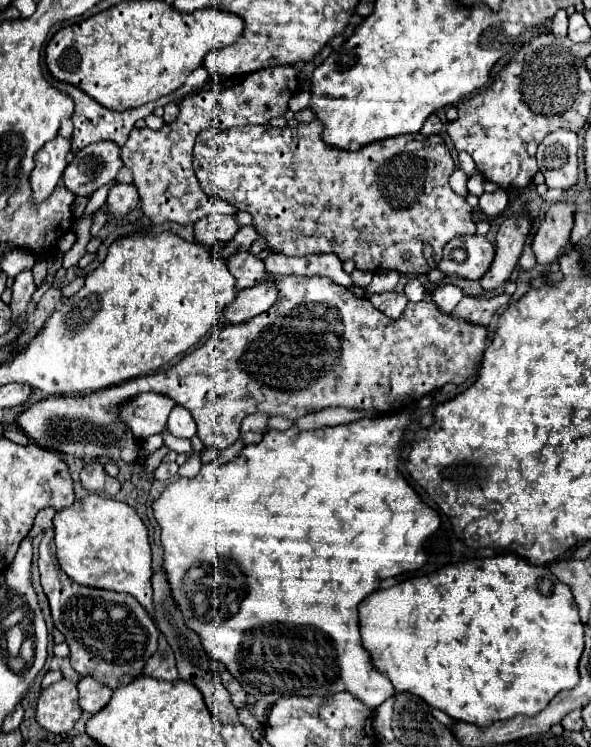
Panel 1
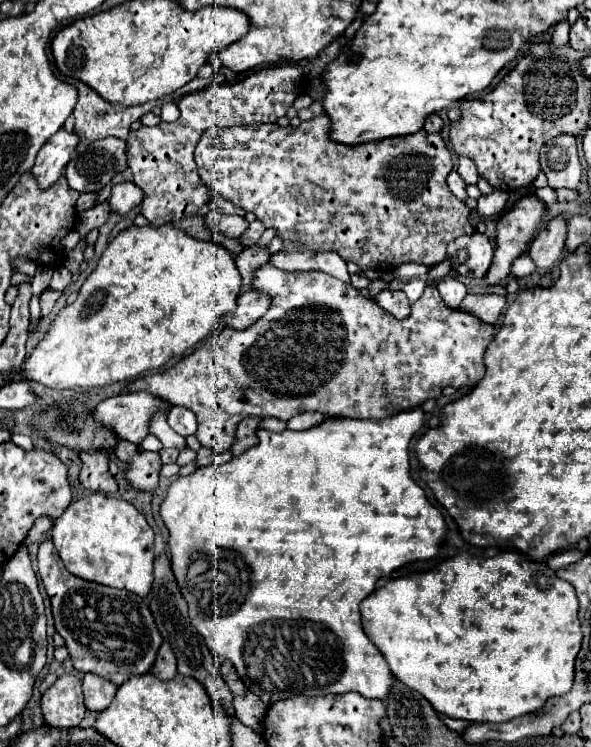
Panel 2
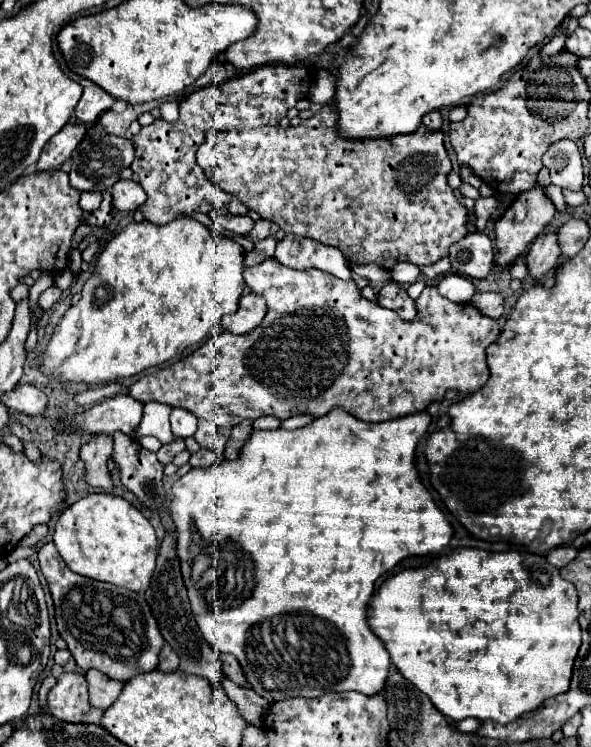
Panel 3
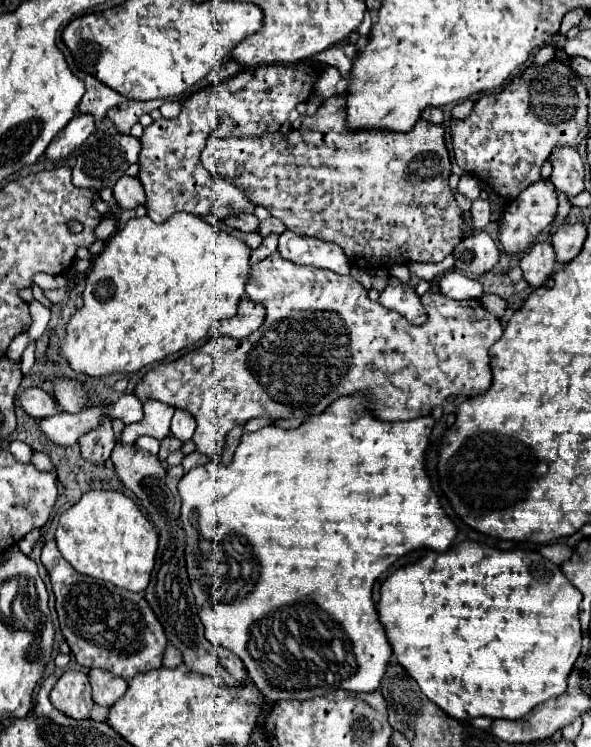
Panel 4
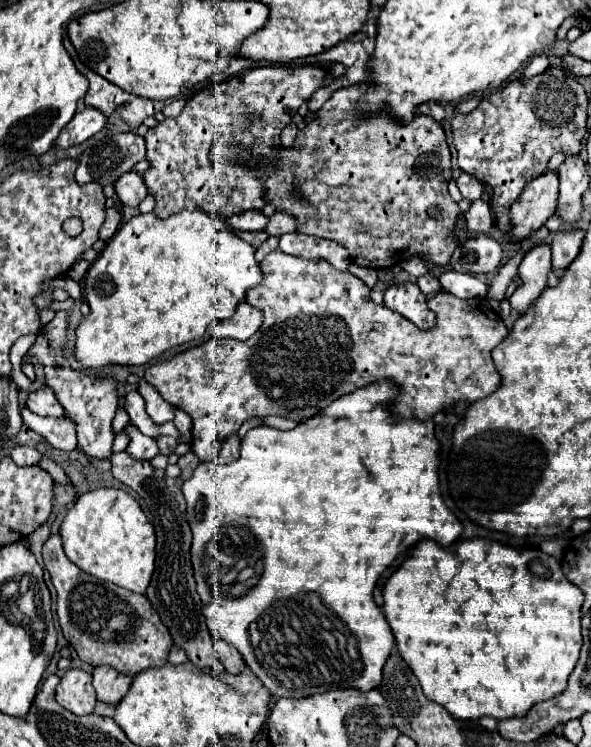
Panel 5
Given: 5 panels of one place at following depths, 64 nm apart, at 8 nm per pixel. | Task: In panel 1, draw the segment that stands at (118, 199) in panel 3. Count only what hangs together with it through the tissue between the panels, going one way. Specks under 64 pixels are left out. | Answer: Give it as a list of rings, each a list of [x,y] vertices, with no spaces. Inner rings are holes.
[[[114,184],[108,192],[108,198],[106,198],[106,210],[108,210],[108,214],[112,214],[116,218],[122,218],[130,210],[134,210],[138,202],[140,202],[140,198],[138,198],[136,186],[132,186],[132,184]]]

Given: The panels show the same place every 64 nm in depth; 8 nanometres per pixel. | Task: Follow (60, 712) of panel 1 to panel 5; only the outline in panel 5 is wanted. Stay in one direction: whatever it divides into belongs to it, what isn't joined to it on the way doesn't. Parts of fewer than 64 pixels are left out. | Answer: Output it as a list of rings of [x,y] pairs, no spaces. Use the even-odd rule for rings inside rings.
[[[78,668],[66,670],[66,674],[60,678],[60,684],[56,688],[56,702],[76,716],[90,714],[96,706],[92,676]]]

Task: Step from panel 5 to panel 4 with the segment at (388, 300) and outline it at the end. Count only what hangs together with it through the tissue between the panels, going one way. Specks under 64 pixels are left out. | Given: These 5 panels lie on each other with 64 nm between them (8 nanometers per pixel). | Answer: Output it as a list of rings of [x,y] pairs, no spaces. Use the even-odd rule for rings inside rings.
[[[390,278],[388,286],[382,290],[378,302],[384,308],[400,312],[412,324],[424,324],[426,322],[426,312],[424,312],[424,306],[420,302],[420,296],[414,292],[412,286],[402,284],[396,278]]]

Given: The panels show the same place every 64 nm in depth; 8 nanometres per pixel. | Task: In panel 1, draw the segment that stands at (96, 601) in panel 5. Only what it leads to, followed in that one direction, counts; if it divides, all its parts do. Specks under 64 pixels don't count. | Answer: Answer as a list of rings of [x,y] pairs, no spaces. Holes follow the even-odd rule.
[[[46,528],[42,542],[40,542],[40,556],[38,556],[38,566],[40,566],[40,578],[42,578],[42,590],[48,596],[54,626],[66,636],[66,642],[70,646],[70,664],[80,676],[94,676],[96,682],[116,690],[134,678],[140,676],[144,664],[148,658],[156,652],[158,646],[158,630],[152,622],[152,618],[146,614],[146,610],[136,602],[134,596],[130,594],[118,594],[110,590],[98,590],[98,588],[86,588],[80,586],[64,572],[60,572],[60,566],[56,562],[56,550],[54,550],[54,528]]]

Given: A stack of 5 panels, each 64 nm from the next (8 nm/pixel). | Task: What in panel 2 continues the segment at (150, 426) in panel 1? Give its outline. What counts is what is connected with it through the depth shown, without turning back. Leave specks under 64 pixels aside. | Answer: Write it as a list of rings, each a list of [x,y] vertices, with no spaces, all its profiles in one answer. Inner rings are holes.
[[[128,392],[118,394],[108,400],[102,400],[96,406],[96,420],[104,426],[114,428],[120,438],[140,444],[150,432],[150,420],[156,412],[168,412],[170,402],[160,400],[146,392]]]

